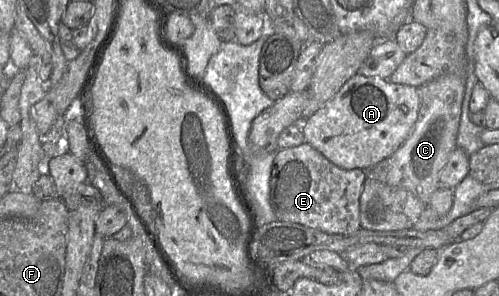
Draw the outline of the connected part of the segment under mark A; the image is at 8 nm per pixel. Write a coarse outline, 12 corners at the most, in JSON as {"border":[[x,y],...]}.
{"border":[[357,73],[302,121],[337,167],[404,143],[418,88]]}

